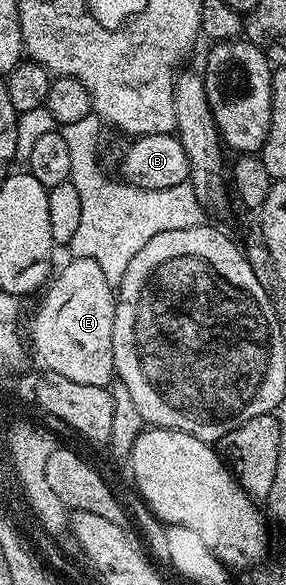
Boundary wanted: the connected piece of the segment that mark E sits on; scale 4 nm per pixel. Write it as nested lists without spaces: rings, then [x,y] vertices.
[[[77,256],[69,261],[60,273],[57,271],[51,277],[46,291],[39,297],[40,305],[32,320],[30,348],[36,351],[47,371],[62,374],[70,382],[108,388],[116,376],[112,341],[116,292],[113,284],[106,282],[106,274],[102,274],[94,258]]]

